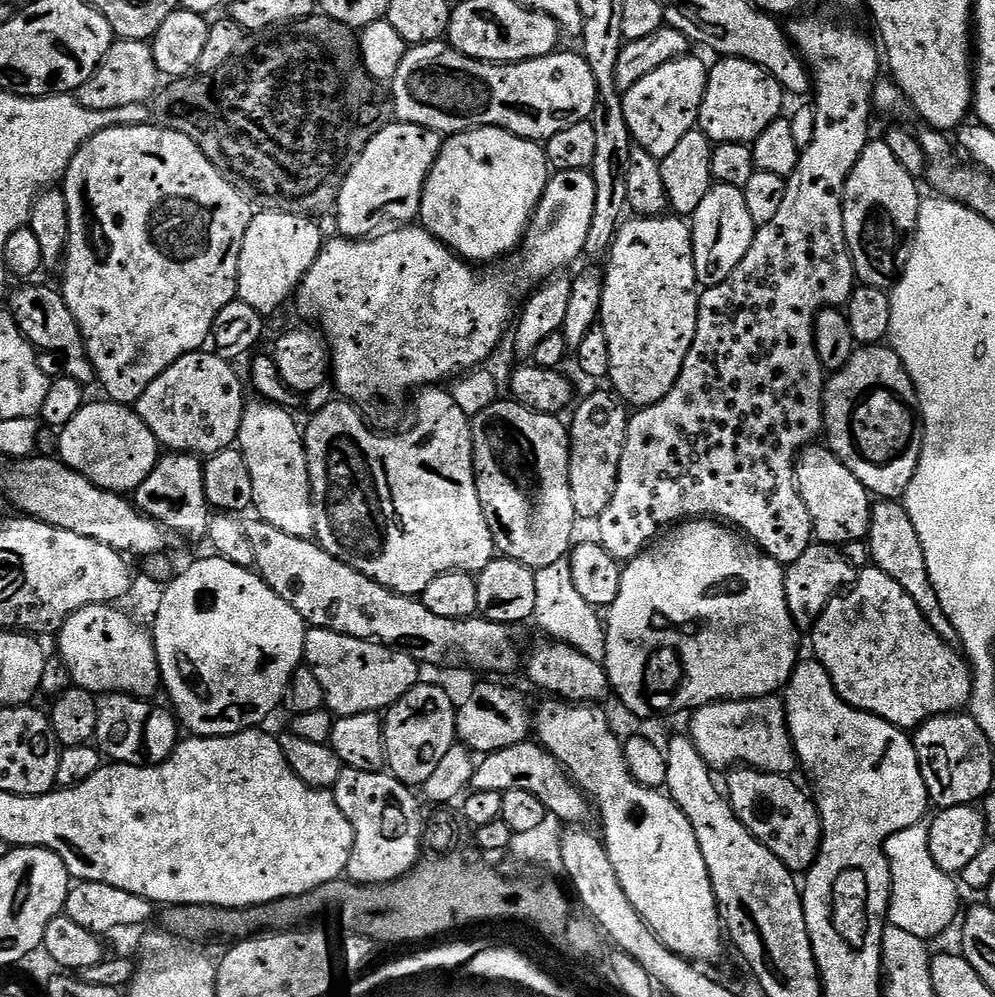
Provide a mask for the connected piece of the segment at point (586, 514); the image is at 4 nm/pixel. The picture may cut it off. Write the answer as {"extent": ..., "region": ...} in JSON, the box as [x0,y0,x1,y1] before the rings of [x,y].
{"extent":[570,391,629,522],"region":[[[611,391],[596,392],[580,405],[570,420],[570,498],[581,521],[595,522],[610,504],[628,429],[629,409]]]}

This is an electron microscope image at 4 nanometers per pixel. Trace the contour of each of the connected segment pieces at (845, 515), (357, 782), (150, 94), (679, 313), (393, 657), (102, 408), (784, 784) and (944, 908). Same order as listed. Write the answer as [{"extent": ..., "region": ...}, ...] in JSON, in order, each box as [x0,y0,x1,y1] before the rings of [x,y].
[{"extent":[796,443,873,546],"region":[[[823,443],[809,444],[796,457],[796,489],[812,519],[812,535],[819,543],[845,546],[867,537],[873,497]]]},{"extent":[330,767,422,884],"region":[[[341,767],[338,782],[330,791],[336,799],[338,810],[342,810],[342,814],[354,830],[352,853],[346,869],[347,879],[356,884],[385,884],[411,872],[413,865],[422,855],[422,849],[420,849],[420,832],[422,836],[422,820],[420,824],[421,801],[418,796],[418,801],[416,801],[416,796],[412,793],[415,791],[412,788],[384,770],[359,772],[353,768]]]},{"extent":[74,39,161,112],"region":[[[117,39],[105,54],[104,61],[89,78],[77,88],[74,95],[86,110],[109,112],[115,108],[132,108],[145,100],[151,101],[158,91],[161,74],[156,68],[151,43],[143,40]]]},{"extent":[598,214,701,410],"region":[[[675,214],[631,219],[619,225],[606,253],[608,269],[602,272],[604,289],[600,295],[598,326],[606,334],[606,346],[610,346],[607,379],[612,380],[615,395],[625,405],[639,410],[657,404],[670,394],[694,342],[701,293],[696,282],[691,227]]]},{"extent":[304,627,422,717],"region":[[[309,627],[304,658],[307,667],[314,670],[314,678],[318,678],[322,686],[328,711],[337,717],[387,710],[422,680],[421,665],[407,651],[370,640],[350,638],[325,628]]]},{"extent":[59,403,162,494],"region":[[[85,403],[70,418],[67,426],[59,429],[59,459],[75,472],[80,472],[108,492],[132,494],[139,484],[154,470],[162,455],[160,443],[154,438],[150,426],[126,404]]]},{"extent":[726,766,822,874],"region":[[[745,766],[733,767],[728,774],[726,799],[742,826],[746,826],[749,834],[762,842],[762,846],[766,846],[766,850],[770,850],[770,854],[781,860],[793,874],[807,873],[820,852],[822,835],[815,799],[787,775],[760,772]]]},{"extent":[884,819,959,942],"region":[[[922,819],[884,841],[884,853],[891,874],[891,902],[888,903],[887,921],[889,925],[906,930],[927,942],[948,929],[955,918],[957,921],[959,913],[959,885],[949,873],[938,867],[930,854],[930,824],[929,819]]]}]

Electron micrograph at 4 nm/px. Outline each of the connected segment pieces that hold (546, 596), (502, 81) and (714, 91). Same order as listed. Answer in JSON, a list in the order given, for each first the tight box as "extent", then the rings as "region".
[{"extent":[533,558,607,664],"region":[[[566,558],[535,571],[533,623],[537,623],[540,629],[546,631],[543,633],[557,643],[570,645],[572,649],[581,651],[587,658],[603,664],[606,656],[607,629],[601,615],[599,618],[596,612],[597,609],[586,602],[582,594],[575,589]]]},{"extent":[390,42,596,142],"region":[[[448,42],[409,47],[390,81],[390,103],[397,121],[417,124],[441,134],[466,132],[469,128],[505,128],[515,136],[546,142],[558,130],[592,119],[596,105],[594,81],[587,60],[579,51],[557,50],[549,56],[523,60],[517,64],[486,64],[463,56]]]},{"extent":[698,58,786,145],"region":[[[720,58],[715,62],[716,65],[708,68],[708,81],[698,121],[699,131],[705,132],[713,145],[729,144],[730,142],[751,145],[752,141],[758,138],[758,134],[762,134],[762,130],[766,130],[766,126],[770,126],[770,122],[781,119],[783,112],[780,111],[784,108],[786,93],[779,82],[773,76],[768,75],[766,69],[759,68],[754,62],[735,58]]]}]

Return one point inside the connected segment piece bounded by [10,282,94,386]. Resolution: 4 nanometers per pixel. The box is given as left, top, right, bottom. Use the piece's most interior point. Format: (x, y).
(41, 313)

